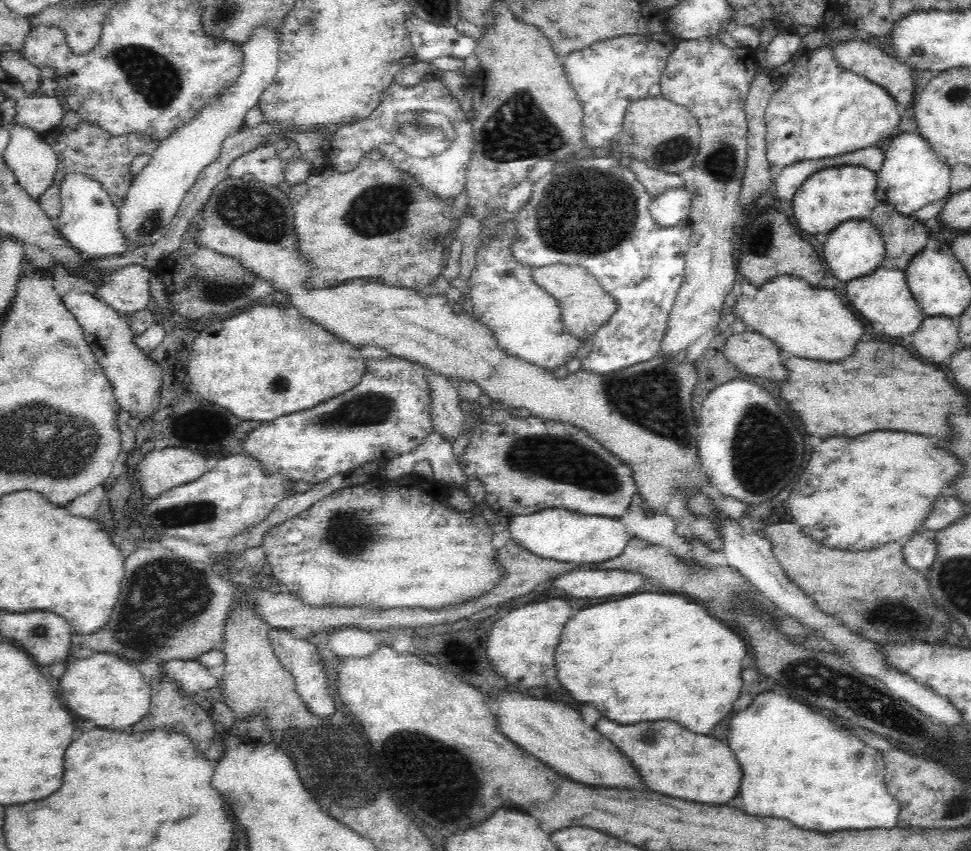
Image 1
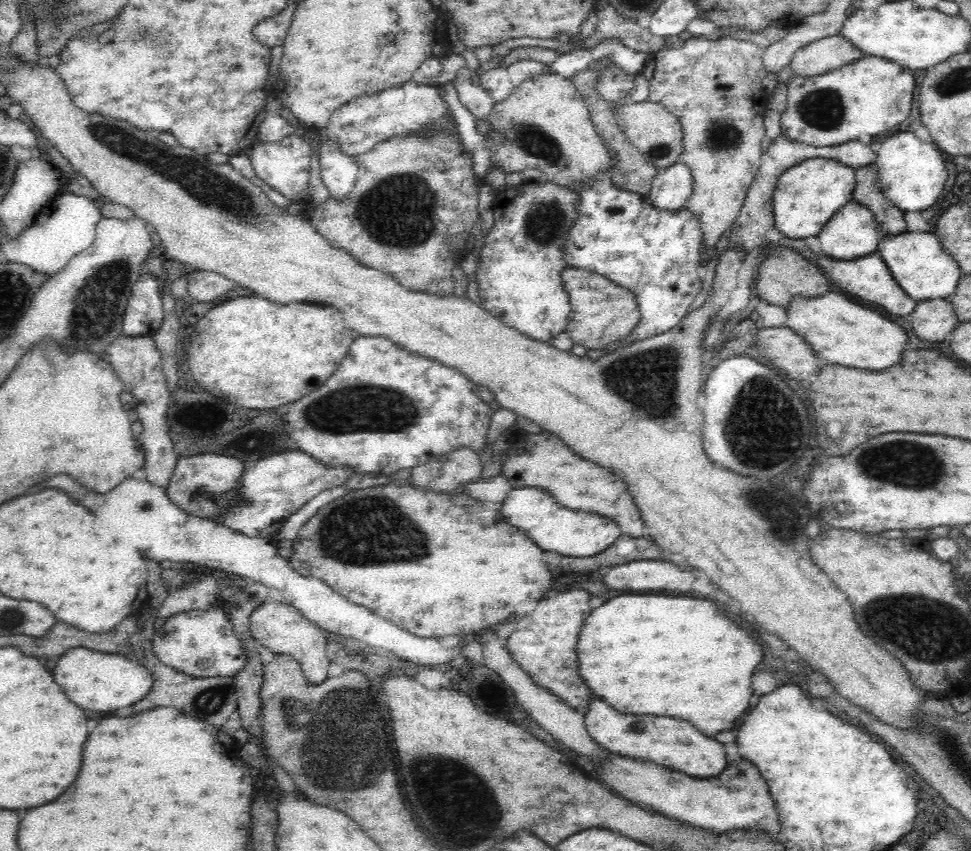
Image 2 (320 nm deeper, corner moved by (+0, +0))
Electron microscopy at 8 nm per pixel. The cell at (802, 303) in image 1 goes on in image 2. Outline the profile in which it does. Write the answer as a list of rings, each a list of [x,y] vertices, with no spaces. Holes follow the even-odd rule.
[[[828,292],[819,297],[796,295],[784,309],[785,326],[804,340],[817,358],[830,364],[860,370],[888,368],[888,364],[894,364],[900,358],[900,352],[908,344],[908,336],[898,324],[882,314],[852,304],[842,294]]]

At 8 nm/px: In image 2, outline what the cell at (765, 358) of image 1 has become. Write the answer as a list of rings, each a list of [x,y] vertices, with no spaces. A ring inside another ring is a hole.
[[[788,327],[761,328],[756,334],[756,346],[760,348],[760,358],[762,362],[768,366],[776,366],[778,372],[782,370],[786,376],[794,378],[794,380],[806,380],[808,376],[816,374],[816,355],[812,354],[812,350],[808,344],[804,342],[797,334],[794,334]]]

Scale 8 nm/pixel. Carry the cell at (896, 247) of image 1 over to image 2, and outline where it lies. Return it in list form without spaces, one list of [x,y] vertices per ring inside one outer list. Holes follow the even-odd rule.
[[[875,164],[856,170],[856,188],[853,200],[868,208],[877,220],[879,236],[898,236],[908,232],[904,212],[881,191],[878,169]]]

